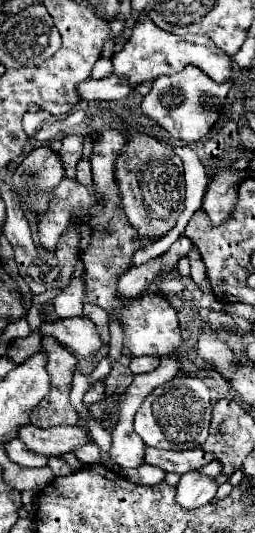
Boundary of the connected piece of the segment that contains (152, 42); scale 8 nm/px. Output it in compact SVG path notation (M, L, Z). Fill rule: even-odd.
M141 18L139 26L133 28L131 40L125 44L125 48L117 54L111 56L113 62L113 72L119 78L125 78L127 84L135 90L139 84L147 80L155 80L163 74L175 74L183 70L187 64L193 64L201 68L207 76L211 76L215 82L225 82L227 78L233 76L231 70L231 58L211 42L207 36L175 36L171 32L159 30L149 18Z

